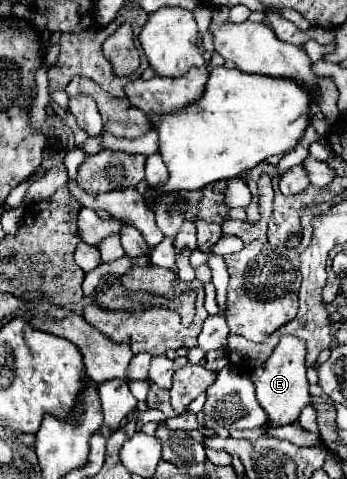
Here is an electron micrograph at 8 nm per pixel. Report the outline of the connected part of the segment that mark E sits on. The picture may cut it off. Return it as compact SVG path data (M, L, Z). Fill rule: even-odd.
M285 335L285 337L281 337L273 355L249 375L249 379L253 381L255 391L257 391L257 401L265 409L269 423L273 423L275 427L293 425L299 419L301 409L305 405L309 405L311 395L309 395L309 381L305 377L305 371L307 371L305 343L297 337Z

